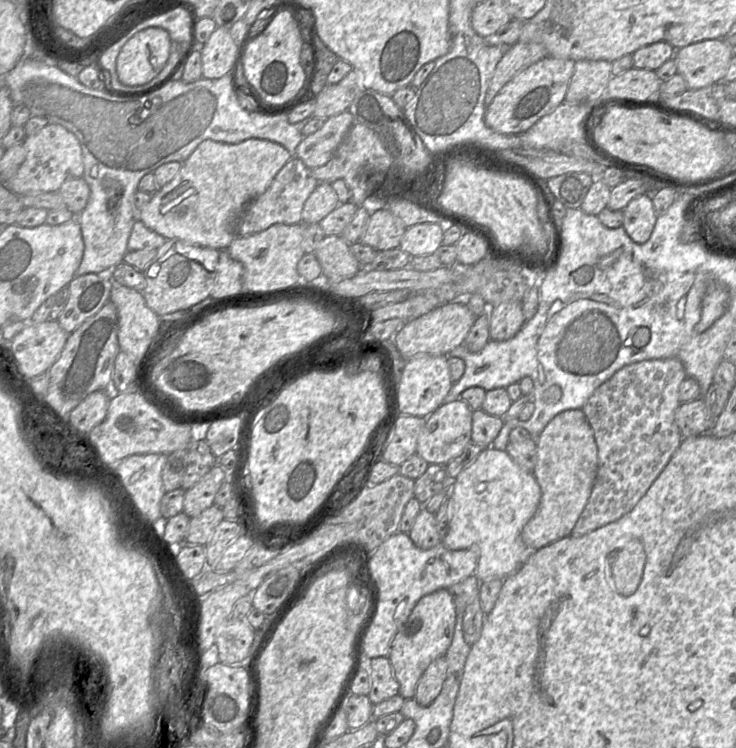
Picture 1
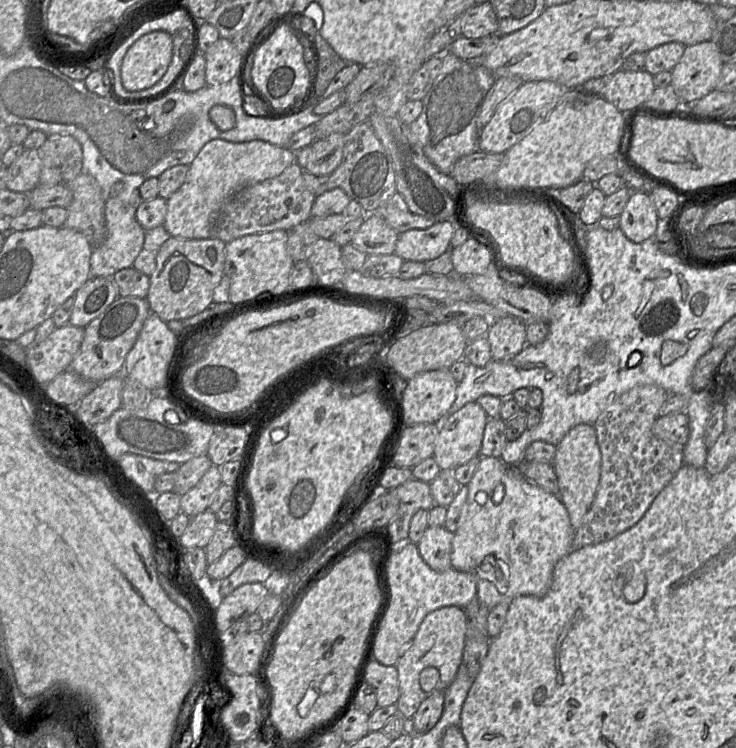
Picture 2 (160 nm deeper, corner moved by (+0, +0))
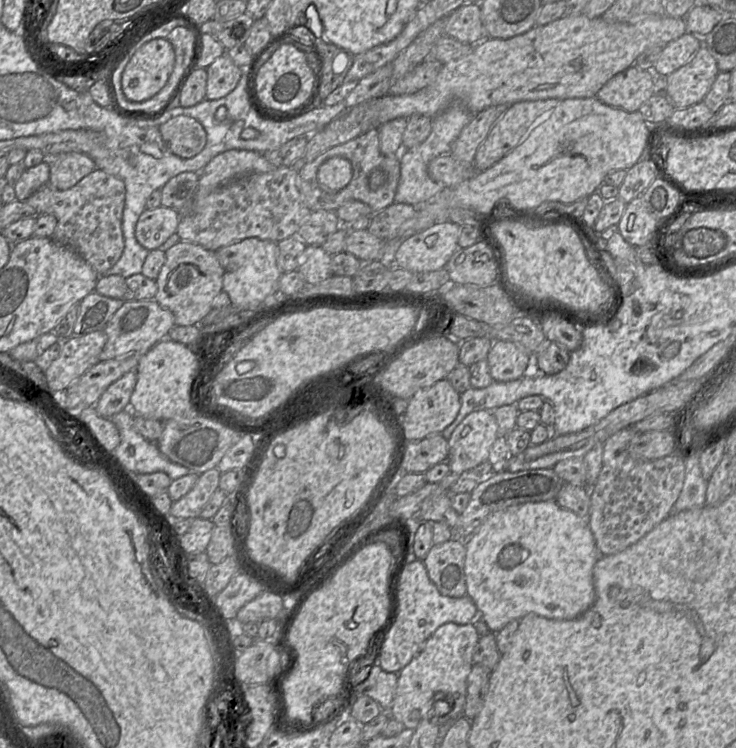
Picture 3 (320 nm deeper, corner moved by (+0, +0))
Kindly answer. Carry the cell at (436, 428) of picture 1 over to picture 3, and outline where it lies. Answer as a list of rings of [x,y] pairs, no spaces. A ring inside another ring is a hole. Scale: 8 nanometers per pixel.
[[[493,411],[468,414],[455,428],[448,442],[447,463],[450,472],[462,474],[473,468],[485,468],[490,448],[499,436]]]

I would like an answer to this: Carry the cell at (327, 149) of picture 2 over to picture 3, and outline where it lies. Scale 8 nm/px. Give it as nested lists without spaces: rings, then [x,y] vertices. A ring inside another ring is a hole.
[[[337,156],[327,159],[319,166],[317,180],[323,191],[337,193],[350,183],[352,174],[350,161]]]

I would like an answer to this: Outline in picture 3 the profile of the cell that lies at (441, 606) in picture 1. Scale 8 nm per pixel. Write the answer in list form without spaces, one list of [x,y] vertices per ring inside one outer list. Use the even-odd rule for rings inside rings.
[[[446,623],[440,626],[425,642],[420,653],[400,672],[390,717],[415,730],[422,721],[443,725],[463,715],[467,678],[473,662],[473,654],[480,636],[470,623],[459,625]]]

